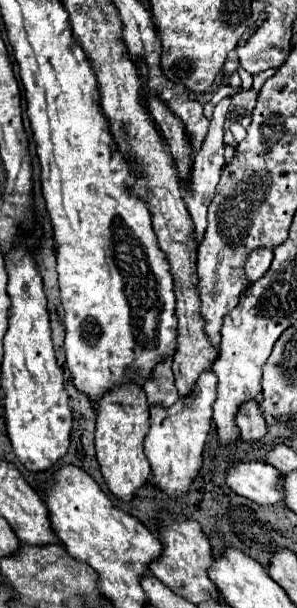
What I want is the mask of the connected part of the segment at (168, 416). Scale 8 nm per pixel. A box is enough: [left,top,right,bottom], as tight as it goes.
[144,370,218,496]

